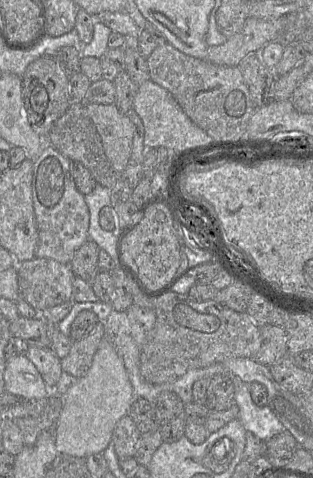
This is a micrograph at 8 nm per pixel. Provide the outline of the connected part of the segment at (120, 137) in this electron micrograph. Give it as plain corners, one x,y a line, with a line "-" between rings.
84,104
101,137
109,162
118,173
123,172
130,163
134,137
133,123
116,104

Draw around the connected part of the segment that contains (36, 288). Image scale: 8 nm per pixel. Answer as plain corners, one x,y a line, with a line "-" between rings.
34,258
17,264
21,298
40,315
48,308
73,300
75,274
70,264

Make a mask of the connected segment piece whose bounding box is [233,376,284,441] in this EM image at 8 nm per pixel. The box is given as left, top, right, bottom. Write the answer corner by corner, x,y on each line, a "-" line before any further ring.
233,376
234,403
238,406
238,419
246,432
266,441
284,431
284,427
268,406
256,405
250,394
249,383

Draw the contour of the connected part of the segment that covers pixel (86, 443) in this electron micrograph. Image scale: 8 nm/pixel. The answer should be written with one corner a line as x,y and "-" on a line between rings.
106,336
101,341
87,373
76,378
62,398
62,410
53,428
58,453
80,458
103,453
112,441
117,423
129,414
134,400
133,387
123,360

